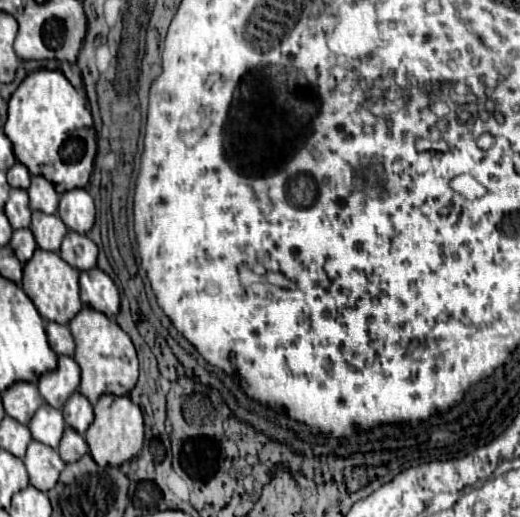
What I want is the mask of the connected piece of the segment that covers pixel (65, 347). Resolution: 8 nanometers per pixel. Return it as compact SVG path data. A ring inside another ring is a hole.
M45 321L45 333L47 333L51 349L57 355L69 355L71 357L75 353L75 341L73 341L73 335L71 335L67 325Z

